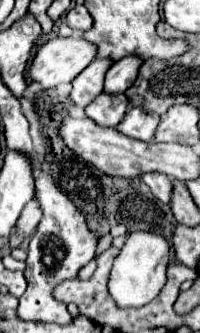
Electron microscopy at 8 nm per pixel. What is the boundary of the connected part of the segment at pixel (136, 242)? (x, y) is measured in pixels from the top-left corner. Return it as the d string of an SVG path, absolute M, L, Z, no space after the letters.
M131 232L109 274L109 294L119 308L145 306L159 296L165 286L165 270L169 262L169 244L163 236L151 232Z

